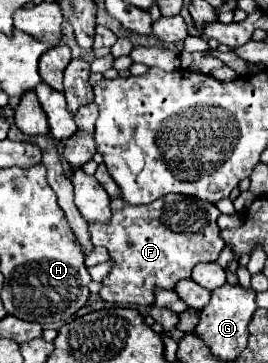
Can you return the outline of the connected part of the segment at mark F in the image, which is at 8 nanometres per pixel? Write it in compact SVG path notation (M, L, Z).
M164 195L150 205L130 205L124 199L112 199L110 223L88 223L92 245L106 247L110 261L114 261L110 273L102 279L102 289L98 295L104 301L122 305L152 305L154 289L174 289L180 279L190 277L196 263L218 259L220 251L224 249L224 239L220 237L220 227L216 225L218 215L220 211L214 203L188 195Z

